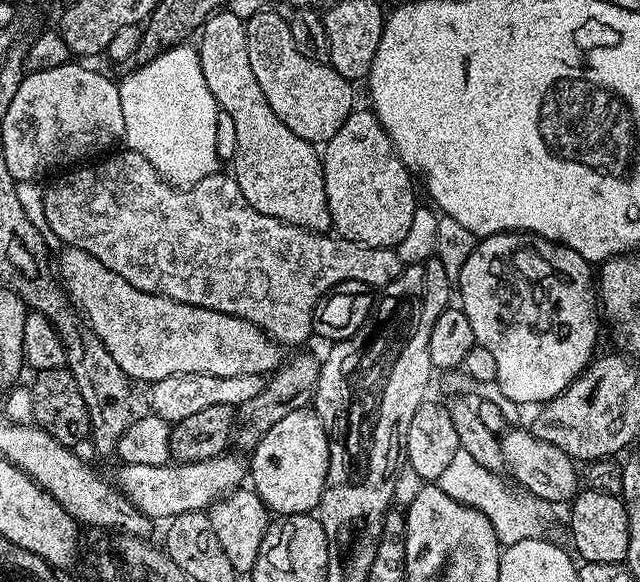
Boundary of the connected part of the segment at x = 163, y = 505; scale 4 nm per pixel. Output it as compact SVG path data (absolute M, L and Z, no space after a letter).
M222 455L195 463L170 463L146 467L143 463L122 464L115 478L122 493L129 498L133 508L151 519L168 519L184 513L208 510L213 502L233 492L246 480L247 465L240 456Z

